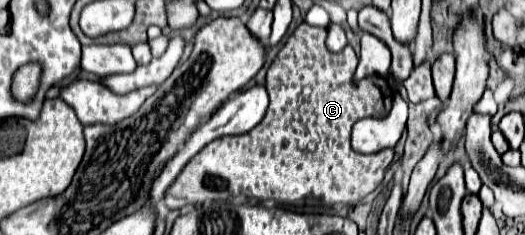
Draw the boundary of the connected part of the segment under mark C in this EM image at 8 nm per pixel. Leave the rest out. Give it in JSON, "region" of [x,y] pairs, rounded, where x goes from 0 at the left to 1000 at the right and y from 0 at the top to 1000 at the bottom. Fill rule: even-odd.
{"region":[[[573,98],[543,200],[524,243],[520,277],[505,328],[505,370],[512,404],[512,464],[505,506],[490,549],[470,574],[417,583],[394,609],[341,736],[314,821],[314,872],[322,889],[345,889],[352,872],[387,864],[394,847],[432,847],[432,830],[467,830],[486,847],[524,847],[531,864],[562,872],[573,847],[589,838],[589,872],[634,872],[653,864],[669,872],[688,855],[699,821],[730,770],[730,745],[749,677],[749,634],[722,643],[714,660],[691,660],[669,634],[669,540],[691,498],[737,498],[745,438],[741,396],[749,396],[737,345],[722,328],[699,328],[676,345],[680,234],[667,191],[650,226],[630,226],[619,200],[623,115],[592,115]]]}

